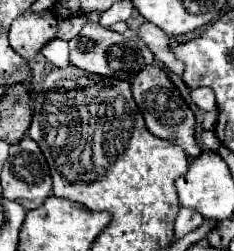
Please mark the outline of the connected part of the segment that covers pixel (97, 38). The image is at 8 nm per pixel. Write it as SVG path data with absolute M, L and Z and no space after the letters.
M89 21L81 29L81 33L69 41L69 51L71 51L71 55L69 55L71 65L75 65L83 71L89 71L89 73L103 75L103 77L133 81L137 71L141 71L145 67L145 61L143 61L143 55L141 55L137 41L127 39L111 29L105 29L97 21Z

